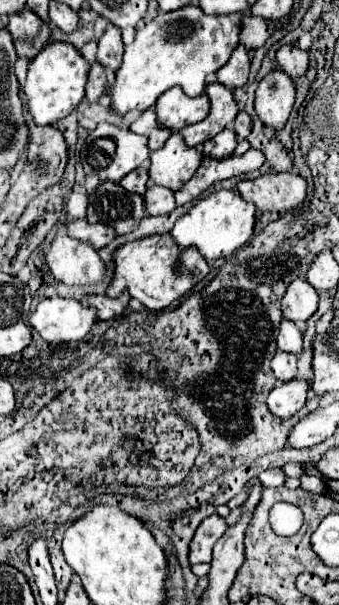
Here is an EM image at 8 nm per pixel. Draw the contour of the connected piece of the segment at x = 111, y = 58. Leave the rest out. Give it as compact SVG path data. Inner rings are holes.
M110 24L104 36L98 40L96 62L102 64L106 70L116 72L122 66L122 56L124 56L124 44L120 38L120 30Z

